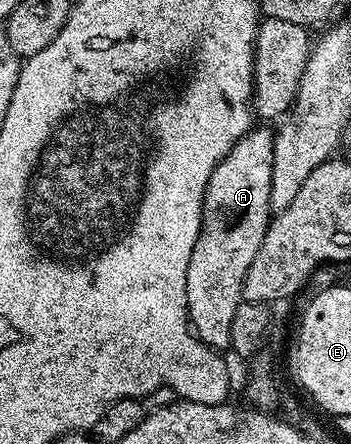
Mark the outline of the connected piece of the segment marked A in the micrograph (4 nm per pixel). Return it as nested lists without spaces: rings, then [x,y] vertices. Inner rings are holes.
[[[252,127],[219,160],[205,186],[203,225],[189,254],[185,294],[192,333],[216,350],[230,349],[233,314],[237,314],[237,306],[243,300],[243,281],[267,233],[272,215],[269,186],[273,178],[274,145],[272,129]]]

